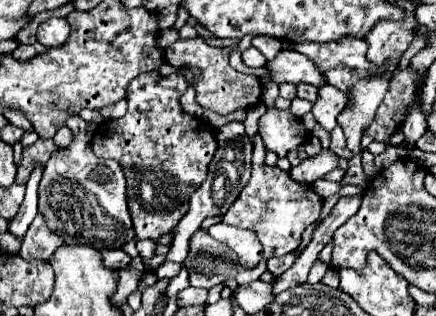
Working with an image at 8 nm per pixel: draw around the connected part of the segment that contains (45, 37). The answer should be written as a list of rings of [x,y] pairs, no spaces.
[[[47,19],[37,29],[37,41],[45,47],[59,47],[71,35],[71,27],[67,19]]]

